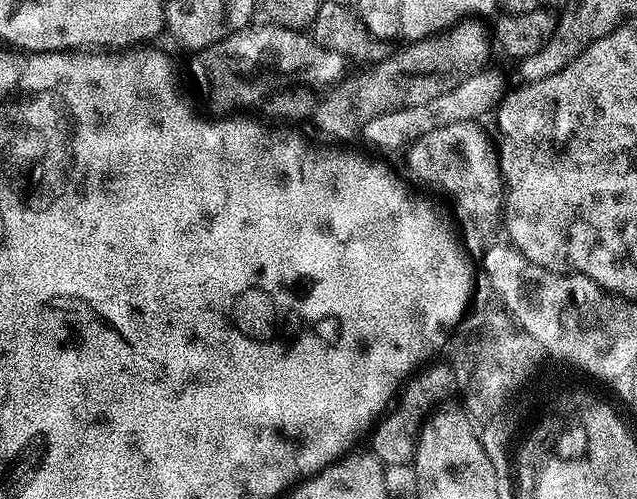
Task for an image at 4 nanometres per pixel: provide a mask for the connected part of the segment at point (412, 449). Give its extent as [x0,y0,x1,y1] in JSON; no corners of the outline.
[370,365,456,467]

